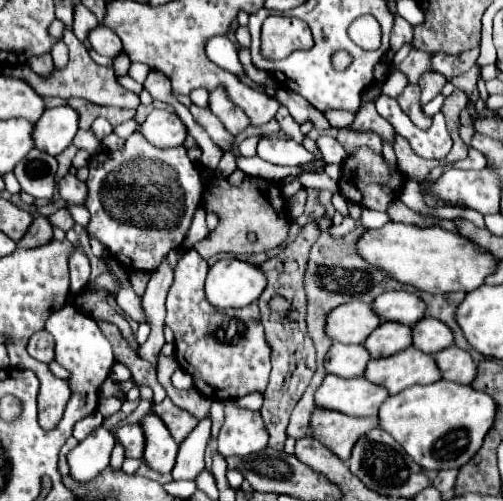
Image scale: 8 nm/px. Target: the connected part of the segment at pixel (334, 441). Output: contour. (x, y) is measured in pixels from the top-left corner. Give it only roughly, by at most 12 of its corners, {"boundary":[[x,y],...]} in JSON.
{"boundary":[[314,408],[310,434],[340,460],[376,422]]}

